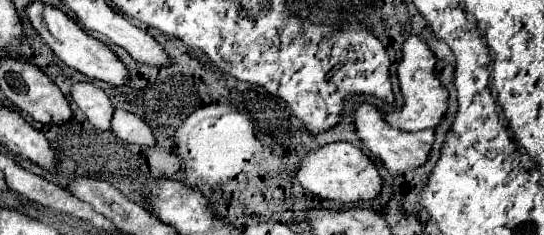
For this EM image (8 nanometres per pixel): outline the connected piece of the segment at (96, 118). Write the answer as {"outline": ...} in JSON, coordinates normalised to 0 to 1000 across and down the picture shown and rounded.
{"outline":[[[142,353],[131,379],[134,430],[145,447],[145,464],[160,489],[164,523],[175,532],[186,557],[204,549],[204,498],[208,498],[208,447],[175,353]]]}

